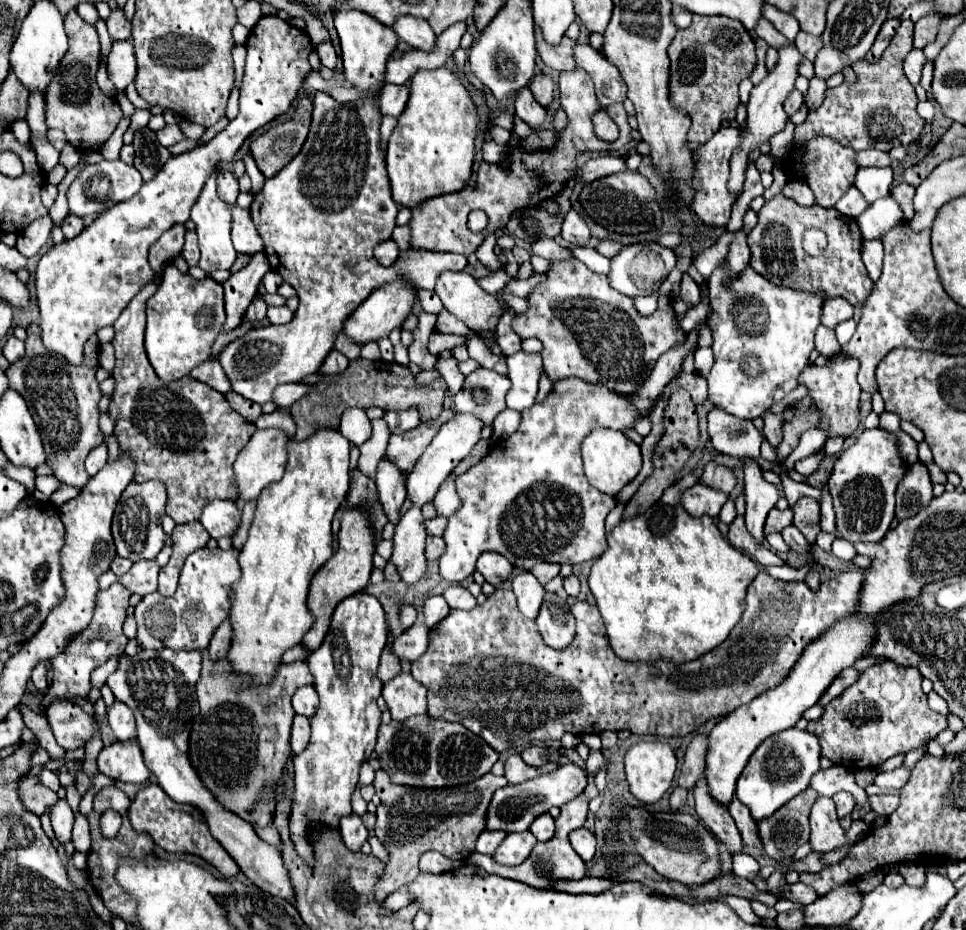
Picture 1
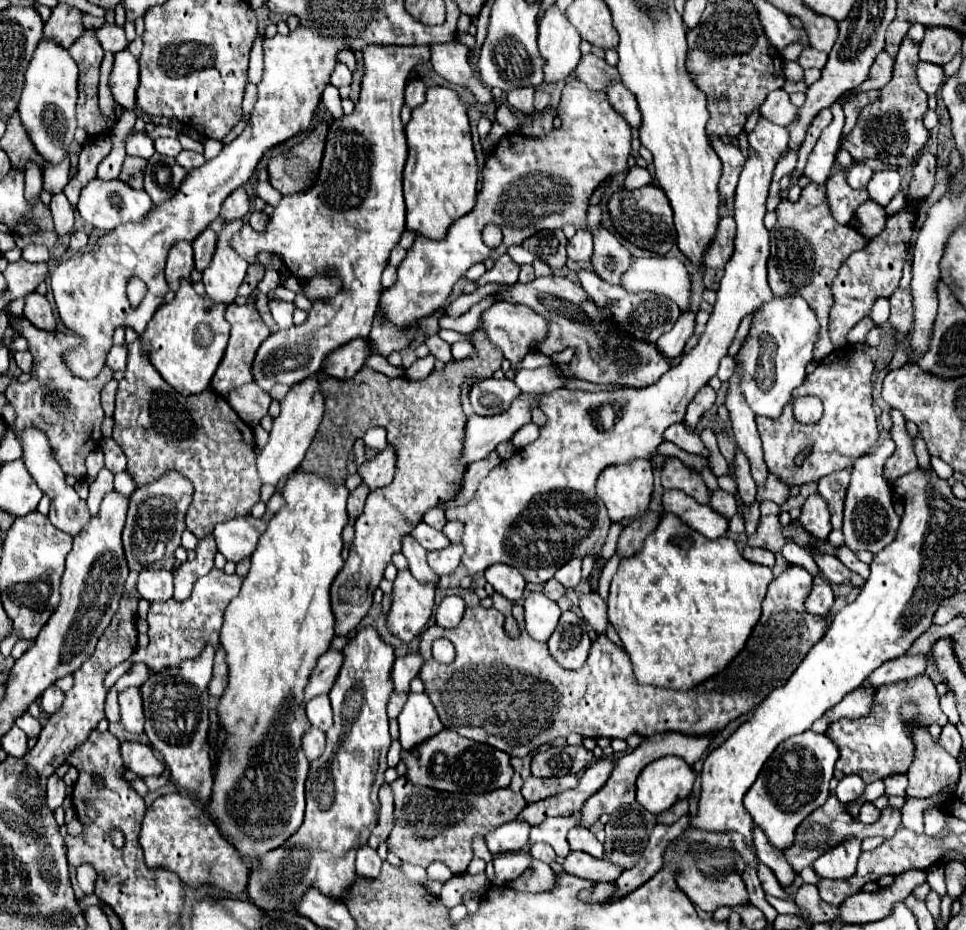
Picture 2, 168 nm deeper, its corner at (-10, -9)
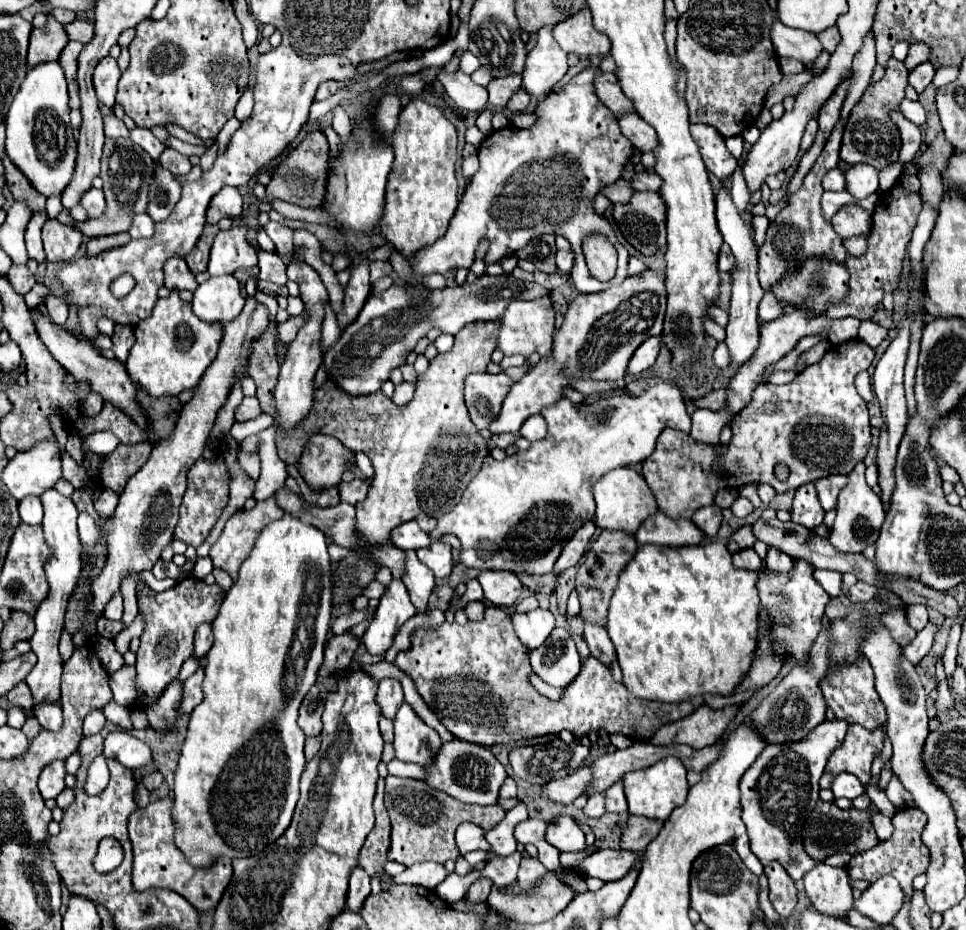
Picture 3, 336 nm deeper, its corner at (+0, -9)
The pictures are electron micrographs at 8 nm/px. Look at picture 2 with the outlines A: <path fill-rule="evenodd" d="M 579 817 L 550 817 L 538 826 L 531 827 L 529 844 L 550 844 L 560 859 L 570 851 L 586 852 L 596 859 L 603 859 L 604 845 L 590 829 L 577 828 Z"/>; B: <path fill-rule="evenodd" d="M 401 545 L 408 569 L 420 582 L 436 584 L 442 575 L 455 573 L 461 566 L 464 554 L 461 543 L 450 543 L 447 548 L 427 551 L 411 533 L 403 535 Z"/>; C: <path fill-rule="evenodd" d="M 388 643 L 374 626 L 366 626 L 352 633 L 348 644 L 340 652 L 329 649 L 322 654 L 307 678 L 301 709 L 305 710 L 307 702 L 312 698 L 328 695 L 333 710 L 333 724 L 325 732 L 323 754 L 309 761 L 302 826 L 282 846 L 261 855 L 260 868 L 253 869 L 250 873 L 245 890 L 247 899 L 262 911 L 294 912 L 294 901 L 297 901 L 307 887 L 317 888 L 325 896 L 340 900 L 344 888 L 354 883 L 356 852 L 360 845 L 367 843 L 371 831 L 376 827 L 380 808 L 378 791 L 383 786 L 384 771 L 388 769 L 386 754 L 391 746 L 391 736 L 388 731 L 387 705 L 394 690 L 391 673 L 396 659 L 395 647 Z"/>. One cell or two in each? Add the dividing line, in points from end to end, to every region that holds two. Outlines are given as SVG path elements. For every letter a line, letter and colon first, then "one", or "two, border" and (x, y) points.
A: two, border (576, 827), (572, 827), (566, 835), (566, 840), (571, 850)
B: two, border (427, 551), (427, 564), (439, 576)
C: two, border (341, 650), (341, 665), (327, 694)

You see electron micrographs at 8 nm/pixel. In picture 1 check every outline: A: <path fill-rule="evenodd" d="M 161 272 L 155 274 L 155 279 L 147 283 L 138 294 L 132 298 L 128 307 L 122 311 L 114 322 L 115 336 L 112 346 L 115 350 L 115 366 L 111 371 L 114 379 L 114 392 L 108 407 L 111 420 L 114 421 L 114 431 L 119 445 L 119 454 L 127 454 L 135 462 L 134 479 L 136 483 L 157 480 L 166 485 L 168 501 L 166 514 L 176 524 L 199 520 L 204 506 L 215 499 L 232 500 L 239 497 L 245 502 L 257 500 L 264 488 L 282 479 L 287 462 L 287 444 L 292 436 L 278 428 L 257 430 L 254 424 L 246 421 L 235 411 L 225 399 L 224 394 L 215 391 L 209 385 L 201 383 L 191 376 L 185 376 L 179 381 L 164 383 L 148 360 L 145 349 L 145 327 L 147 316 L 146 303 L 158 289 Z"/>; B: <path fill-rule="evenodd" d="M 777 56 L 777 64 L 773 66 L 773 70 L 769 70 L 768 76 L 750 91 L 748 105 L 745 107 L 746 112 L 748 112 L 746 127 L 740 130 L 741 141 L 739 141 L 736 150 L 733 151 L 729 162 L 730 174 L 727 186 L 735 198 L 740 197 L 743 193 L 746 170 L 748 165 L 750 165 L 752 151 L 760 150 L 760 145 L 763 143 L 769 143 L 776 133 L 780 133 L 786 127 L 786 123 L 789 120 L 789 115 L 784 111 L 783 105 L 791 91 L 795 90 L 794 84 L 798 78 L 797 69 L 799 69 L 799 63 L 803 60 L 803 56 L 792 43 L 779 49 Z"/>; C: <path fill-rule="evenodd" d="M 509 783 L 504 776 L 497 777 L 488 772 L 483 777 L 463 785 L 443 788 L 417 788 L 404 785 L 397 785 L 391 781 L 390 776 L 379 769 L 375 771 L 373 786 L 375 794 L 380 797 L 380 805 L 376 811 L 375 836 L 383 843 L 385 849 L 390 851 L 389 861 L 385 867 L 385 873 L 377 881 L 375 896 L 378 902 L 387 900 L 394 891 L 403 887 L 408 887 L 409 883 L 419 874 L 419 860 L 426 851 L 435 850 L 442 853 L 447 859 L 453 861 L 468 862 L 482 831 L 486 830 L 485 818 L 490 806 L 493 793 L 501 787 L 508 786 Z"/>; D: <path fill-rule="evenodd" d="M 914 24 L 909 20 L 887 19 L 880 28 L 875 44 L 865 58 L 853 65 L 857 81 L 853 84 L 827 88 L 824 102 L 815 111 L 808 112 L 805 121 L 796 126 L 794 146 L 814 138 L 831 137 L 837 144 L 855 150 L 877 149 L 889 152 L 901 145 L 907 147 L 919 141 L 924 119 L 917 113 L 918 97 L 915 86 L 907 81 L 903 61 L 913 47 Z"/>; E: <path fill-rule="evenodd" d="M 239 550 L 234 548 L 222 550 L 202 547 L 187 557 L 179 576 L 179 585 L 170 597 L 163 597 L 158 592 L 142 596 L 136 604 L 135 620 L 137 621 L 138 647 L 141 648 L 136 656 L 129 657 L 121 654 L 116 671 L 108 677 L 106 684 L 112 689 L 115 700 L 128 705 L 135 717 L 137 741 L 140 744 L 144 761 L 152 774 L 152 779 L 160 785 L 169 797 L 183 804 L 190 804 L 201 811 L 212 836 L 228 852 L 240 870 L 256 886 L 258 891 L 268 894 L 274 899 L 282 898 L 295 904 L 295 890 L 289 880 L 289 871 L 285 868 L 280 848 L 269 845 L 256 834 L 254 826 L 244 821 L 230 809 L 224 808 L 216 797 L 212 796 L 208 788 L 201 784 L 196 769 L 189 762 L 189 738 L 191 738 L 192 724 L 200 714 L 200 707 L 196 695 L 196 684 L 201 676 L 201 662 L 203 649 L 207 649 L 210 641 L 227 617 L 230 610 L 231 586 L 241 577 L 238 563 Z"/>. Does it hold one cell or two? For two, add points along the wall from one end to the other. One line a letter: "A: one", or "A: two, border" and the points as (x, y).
A: two, border (256, 429), (237, 453), (232, 464), (236, 494), (238, 496)
B: one
C: one
D: two, border (901, 20), (881, 55), (871, 62), (864, 59)
E: two, border (141, 650), (169, 647), (176, 650), (194, 649), (200, 652)

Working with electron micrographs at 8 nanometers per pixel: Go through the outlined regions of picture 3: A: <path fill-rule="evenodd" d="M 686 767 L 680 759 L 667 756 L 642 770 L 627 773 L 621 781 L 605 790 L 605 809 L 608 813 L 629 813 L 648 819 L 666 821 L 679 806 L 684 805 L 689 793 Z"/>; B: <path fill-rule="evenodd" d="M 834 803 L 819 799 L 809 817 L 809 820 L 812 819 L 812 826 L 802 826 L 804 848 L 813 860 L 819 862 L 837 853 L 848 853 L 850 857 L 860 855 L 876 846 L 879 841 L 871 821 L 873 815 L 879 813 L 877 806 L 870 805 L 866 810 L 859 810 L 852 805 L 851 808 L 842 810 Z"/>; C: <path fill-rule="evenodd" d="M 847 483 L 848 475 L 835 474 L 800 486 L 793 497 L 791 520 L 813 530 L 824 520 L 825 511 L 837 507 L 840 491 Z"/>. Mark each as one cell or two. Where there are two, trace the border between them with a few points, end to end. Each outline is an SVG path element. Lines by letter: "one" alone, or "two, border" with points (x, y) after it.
A: two, border (622, 780), (623, 793), (629, 812)
B: one
C: two, border (814, 483), (817, 498), (824, 511)

